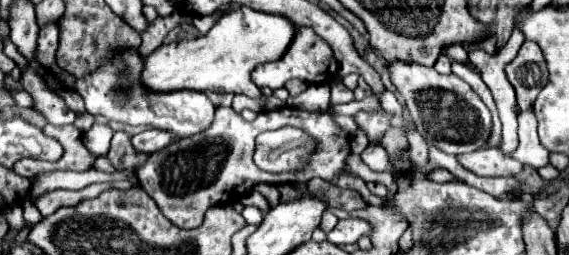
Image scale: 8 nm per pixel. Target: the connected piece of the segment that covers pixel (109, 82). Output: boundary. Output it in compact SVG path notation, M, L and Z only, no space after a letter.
M50 23L40 29L38 35L38 51L36 57L42 63L42 67L50 67L52 73L62 81L64 87L70 87L78 91L84 97L86 111L92 115L102 115L112 121L122 121L128 125L148 125L154 129L162 129L172 133L176 139L184 139L190 135L196 135L198 131L204 131L214 121L216 107L212 101L198 91L174 91L174 93L148 93L140 87L140 71L144 59L138 55L138 51L122 51L116 55L110 65L100 67L92 75L84 79L76 79L62 69L56 67L54 53L58 47L58 25Z

